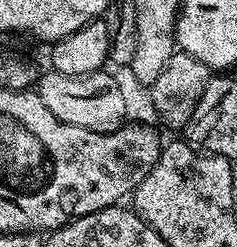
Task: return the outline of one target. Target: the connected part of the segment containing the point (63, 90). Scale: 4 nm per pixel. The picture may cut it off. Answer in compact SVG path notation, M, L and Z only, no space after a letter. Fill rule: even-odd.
M48 69L40 73L37 92L45 103L45 108L65 124L77 124L77 128L89 128L89 132L108 134L119 130L128 121L127 98L119 87L119 82L106 69L85 76L65 76L61 72Z

